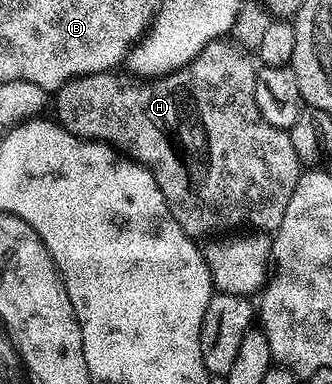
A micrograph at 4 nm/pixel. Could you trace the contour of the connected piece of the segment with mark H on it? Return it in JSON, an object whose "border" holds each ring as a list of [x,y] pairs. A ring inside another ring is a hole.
{"border":[[[219,40],[204,47],[188,64],[172,71],[171,74],[162,75],[161,78],[143,80],[126,72],[118,73],[122,72],[85,74],[64,83],[56,92],[56,98],[58,98],[56,121],[58,125],[75,134],[77,138],[85,138],[88,142],[106,142],[125,157],[133,158],[140,165],[147,166],[152,172],[156,184],[160,184],[160,192],[164,192],[164,200],[168,200],[168,208],[172,212],[172,216],[178,221],[180,228],[184,228],[184,232],[195,240],[202,240],[207,236],[217,235],[219,232],[230,232],[235,228],[253,228],[258,232],[277,231],[280,220],[284,220],[288,200],[292,200],[292,192],[296,192],[296,184],[304,173],[304,166],[297,158],[289,133],[268,124],[268,120],[264,120],[264,116],[260,116],[260,108],[256,108],[256,76],[258,71],[255,59],[247,51],[233,41]]]}

